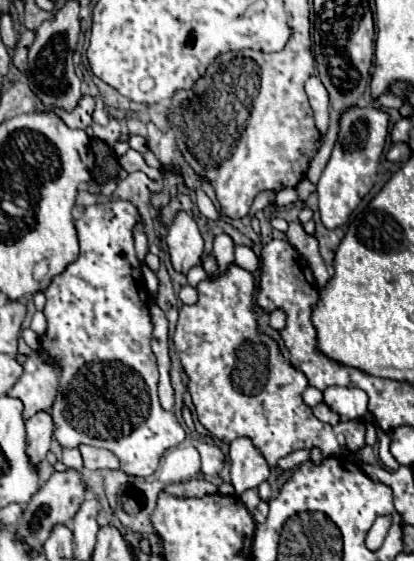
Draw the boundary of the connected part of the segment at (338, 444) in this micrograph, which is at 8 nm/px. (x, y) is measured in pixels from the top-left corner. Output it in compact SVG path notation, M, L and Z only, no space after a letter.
M213 254L203 258L203 268L207 272L207 278L197 284L199 300L197 304L183 306L179 310L179 322L173 342L181 358L183 370L189 378L187 388L193 398L195 414L199 422L209 430L209 434L225 444L233 442L239 436L249 436L253 444L257 444L257 448L263 452L271 468L277 468L279 458L303 448L319 448L325 454L325 458L343 456L345 452L359 452L365 446L365 422L351 420L331 426L315 418L313 410L303 402L303 390L307 388L305 374L287 364L283 354L279 352L277 342L257 328L257 314L253 310L253 274L239 268L237 264L229 264L229 268L221 274Z

